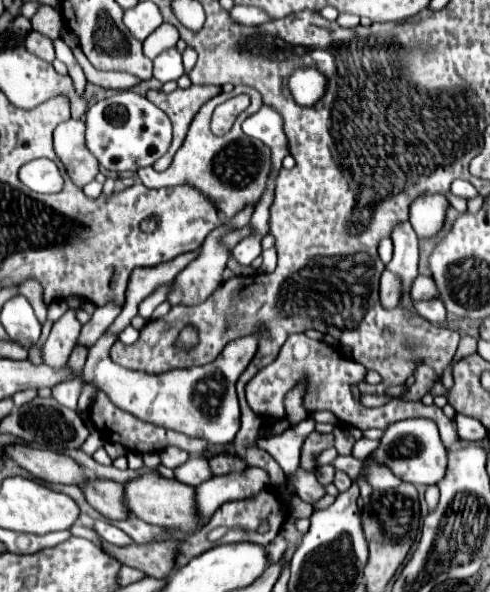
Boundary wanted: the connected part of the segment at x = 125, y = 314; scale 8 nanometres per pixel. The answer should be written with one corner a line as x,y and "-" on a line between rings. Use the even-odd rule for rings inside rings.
195,249
195,251
189,251
189,253
183,253
183,255
175,257
169,263
161,263
157,267
139,267
139,269
135,269
133,275
131,275
131,279
129,279
125,307
121,309
119,317
111,323
109,333
119,335
131,323
131,319
137,315
139,303
149,293
153,293
155,287
159,287
161,283
173,281
191,261
195,261
199,257
199,253
201,253
201,249

